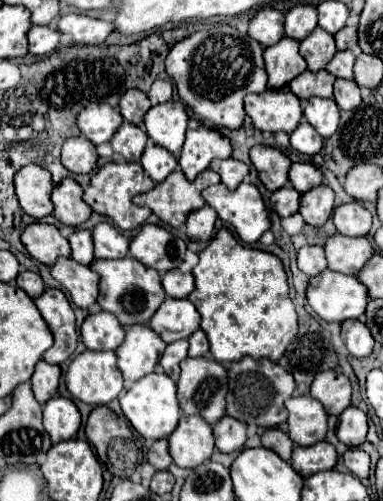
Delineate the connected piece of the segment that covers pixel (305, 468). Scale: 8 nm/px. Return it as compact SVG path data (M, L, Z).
M319 441L309 447L293 447L293 457L291 457L291 467L301 475L301 477L311 477L319 471L329 471L337 465L337 451L331 443Z

